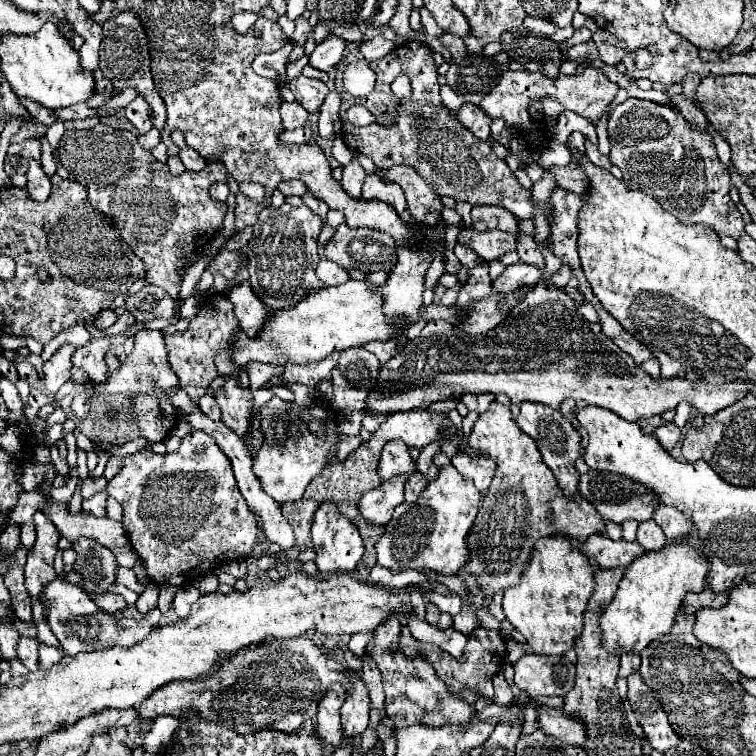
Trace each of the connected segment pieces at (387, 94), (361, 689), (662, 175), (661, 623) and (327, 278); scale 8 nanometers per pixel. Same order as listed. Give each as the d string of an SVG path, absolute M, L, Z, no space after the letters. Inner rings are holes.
M408 42L404 46L394 48L390 54L386 54L382 60L374 60L368 64L376 72L376 86L368 94L368 98L352 98L342 86L342 76L336 76L336 90L342 94L342 138L344 142L360 152L366 154L374 166L378 168L390 168L396 164L414 166L416 172L422 176L422 180L438 194L438 196L452 196L454 200L470 202L472 206L478 204L498 204L508 208L518 218L530 218L534 220L534 212L540 206L550 218L552 206L550 202L534 202L532 190L526 190L520 186L512 170L504 160L500 160L486 140L476 140L472 132L456 124L456 112L450 112L440 98L440 86L438 86L438 66L434 64L430 48L426 48L422 42ZM406 74L412 80L412 96L396 98L390 90L390 84L396 76ZM352 104L366 106L374 116L382 116L390 106L398 110L398 120L394 126L384 128L376 122L372 122L366 128L358 128L348 122L346 110Z
M346 670L346 672L348 672L348 678L352 680L352 692L346 694L346 702L342 704L342 710L340 710L342 734L348 740L356 740L368 728L370 698L360 676L356 676L352 670Z
M628 98L626 102L618 104L610 118L608 118L608 136L610 136L610 162L618 166L624 174L624 182L632 190L640 190L654 200L662 204L672 216L680 218L680 222L692 222L692 224L704 224L712 228L714 232L722 232L738 240L744 234L744 222L740 212L736 210L736 204L730 200L730 174L726 166L720 162L716 154L714 140L708 132L696 132L690 128L690 124L684 120L678 108Z
M668 542L660 552L646 552L644 556L638 556L624 570L612 602L600 614L602 646L610 654L616 652L616 646L620 650L640 654L650 642L670 632L684 596L706 588L706 574L708 560L686 544Z
M320 260L318 268L316 268L316 276L326 284L326 286L338 286L350 280L348 272L344 272L342 268L338 268L334 262L330 260Z

